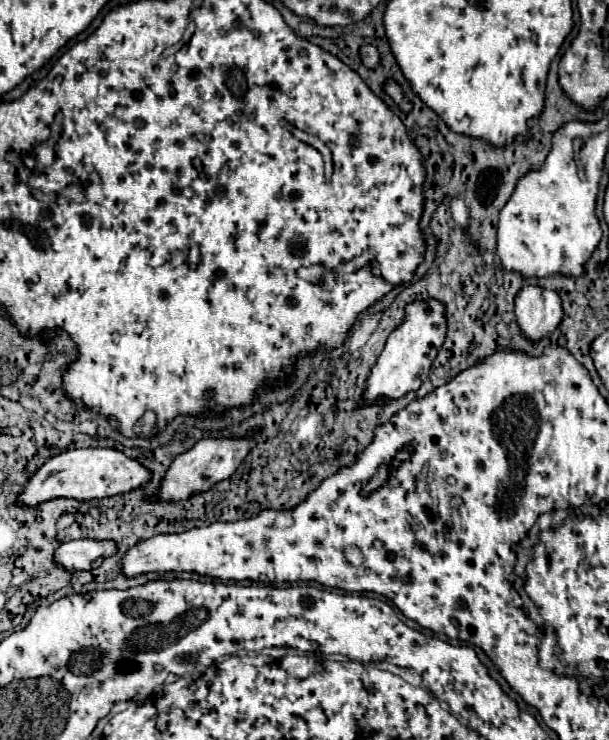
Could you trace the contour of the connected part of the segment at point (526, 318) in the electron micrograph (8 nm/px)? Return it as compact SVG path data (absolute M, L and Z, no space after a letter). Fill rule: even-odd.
M522 288L516 296L516 318L522 336L532 344L552 336L562 322L564 310L560 296L544 288Z

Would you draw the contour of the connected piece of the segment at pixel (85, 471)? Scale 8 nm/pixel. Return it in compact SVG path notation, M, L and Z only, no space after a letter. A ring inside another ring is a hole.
M84 448L84 450L66 450L50 458L40 466L26 482L24 490L18 494L16 504L36 508L42 502L56 498L74 498L74 500L94 500L114 494L130 492L150 480L150 472L140 466L136 460L124 456L118 450L110 448Z

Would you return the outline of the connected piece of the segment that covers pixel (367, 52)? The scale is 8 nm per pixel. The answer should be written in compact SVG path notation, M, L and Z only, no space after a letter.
M366 44L366 46L360 46L360 60L366 68L370 70L376 70L380 66L380 54L376 50L376 46L372 44Z

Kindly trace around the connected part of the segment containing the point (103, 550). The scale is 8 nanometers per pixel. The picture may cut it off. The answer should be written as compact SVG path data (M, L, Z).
M70 540L60 544L60 548L54 554L54 560L58 566L62 566L68 572L78 570L92 570L98 568L98 564L114 554L114 542L96 542L96 540Z

